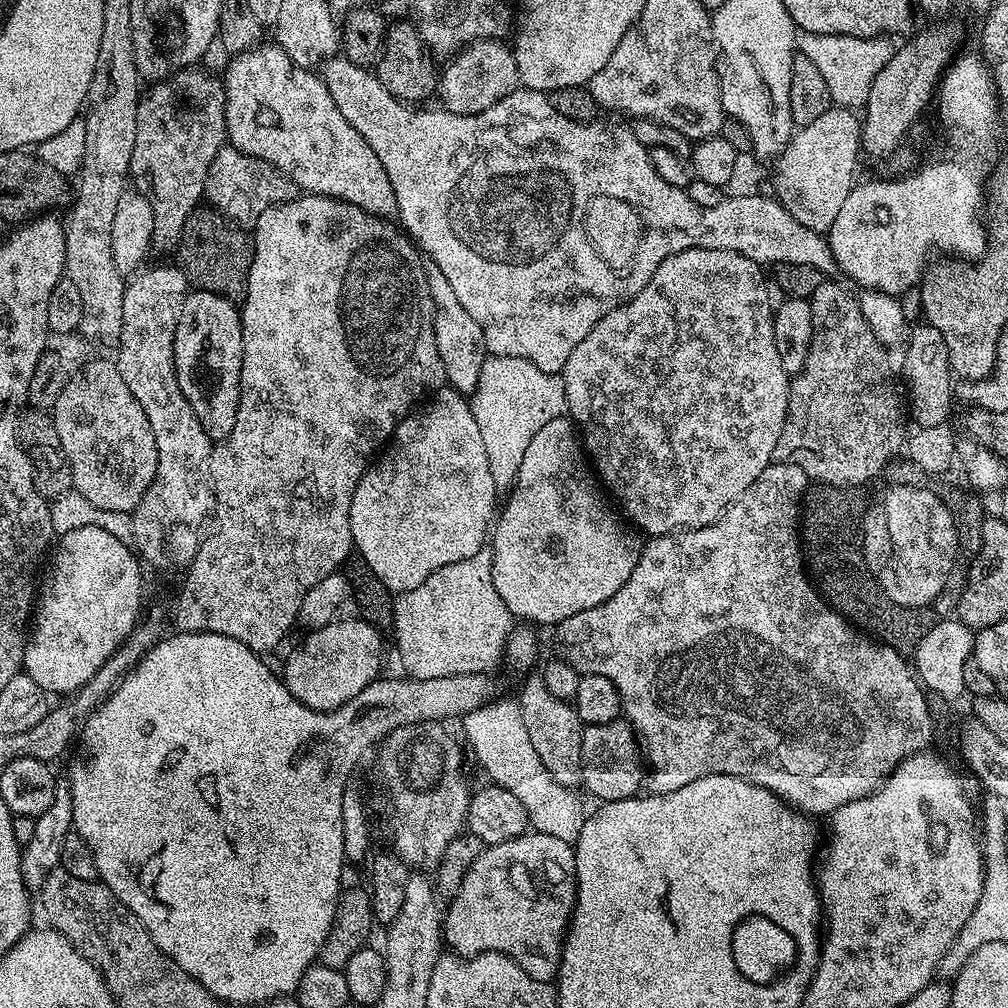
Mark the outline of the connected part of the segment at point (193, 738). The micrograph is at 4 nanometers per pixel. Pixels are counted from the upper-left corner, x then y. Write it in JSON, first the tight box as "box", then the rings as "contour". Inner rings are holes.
{"box":[66,631,497,1005],"contour":[[[177,631],[176,636],[165,635],[157,644],[142,658],[135,661],[136,668],[132,668],[124,676],[124,681],[109,694],[105,700],[101,699],[92,715],[84,722],[82,731],[78,736],[78,743],[75,745],[74,751],[71,753],[72,765],[68,768],[68,777],[66,783],[68,792],[72,796],[72,805],[74,806],[74,818],[72,819],[72,827],[81,836],[82,839],[90,846],[90,850],[94,854],[94,862],[96,863],[97,877],[103,884],[118,897],[123,904],[129,908],[140,919],[142,926],[146,926],[146,930],[150,934],[150,938],[158,946],[158,950],[162,950],[162,954],[166,954],[175,964],[182,966],[182,970],[186,970],[186,974],[190,974],[201,984],[207,992],[216,996],[219,1000],[224,1001],[225,1005],[232,1004],[260,1004],[263,1005],[269,1000],[279,1000],[288,998],[295,993],[300,985],[302,974],[306,974],[306,970],[311,964],[317,963],[320,955],[320,948],[326,942],[326,938],[330,934],[330,926],[334,926],[334,914],[336,907],[340,901],[340,893],[342,891],[342,883],[340,879],[344,876],[344,864],[346,865],[346,857],[344,855],[344,847],[342,846],[342,794],[344,793],[345,784],[353,779],[352,771],[356,768],[356,763],[364,756],[364,751],[373,744],[379,745],[389,734],[396,728],[401,728],[407,724],[421,724],[427,720],[437,722],[449,722],[457,716],[463,718],[468,716],[474,710],[478,710],[483,704],[489,703],[497,695],[496,684],[493,678],[487,672],[464,672],[458,676],[447,676],[446,678],[434,678],[433,680],[414,680],[411,678],[403,678],[404,680],[384,680],[385,678],[377,678],[370,682],[370,686],[366,686],[366,690],[362,690],[362,694],[358,694],[350,702],[346,702],[338,710],[333,712],[319,712],[318,710],[310,710],[310,706],[306,706],[302,702],[298,702],[298,698],[294,698],[294,694],[290,694],[290,690],[284,684],[283,679],[279,675],[276,676],[263,664],[261,657],[257,653],[252,652],[242,642],[238,642],[234,638],[226,638],[226,634],[210,634],[209,632],[182,632]]]}

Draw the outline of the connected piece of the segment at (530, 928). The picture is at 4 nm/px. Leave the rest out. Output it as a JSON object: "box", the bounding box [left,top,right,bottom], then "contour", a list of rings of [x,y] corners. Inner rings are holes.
{"box":[442,830,576,982],"contour":[[[531,830],[524,835],[514,838],[510,842],[498,842],[489,844],[483,849],[484,853],[469,866],[464,872],[464,877],[460,880],[460,885],[456,888],[456,897],[452,900],[452,905],[447,905],[446,911],[442,916],[442,940],[448,944],[453,953],[461,958],[477,956],[483,952],[501,952],[509,956],[530,978],[538,978],[549,982],[555,981],[556,973],[560,970],[560,955],[564,949],[564,937],[568,935],[568,926],[572,923],[572,911],[576,905],[576,854],[573,845],[561,842],[559,838],[550,838],[550,834],[533,832]]]}

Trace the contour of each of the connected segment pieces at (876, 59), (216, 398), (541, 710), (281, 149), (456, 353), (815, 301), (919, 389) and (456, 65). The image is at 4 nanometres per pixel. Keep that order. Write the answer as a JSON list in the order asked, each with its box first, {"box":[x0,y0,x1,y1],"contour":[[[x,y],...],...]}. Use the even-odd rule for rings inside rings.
[{"box":[796,31,897,110],"contour":[[[797,31],[796,51],[810,58],[830,90],[833,105],[860,110],[870,98],[870,86],[882,71],[882,66],[890,62],[897,45],[891,44],[887,35],[882,36],[839,36],[838,34],[814,34]]]},{"box":[174,291,242,442],"contour":[[[189,291],[174,334],[174,370],[190,410],[202,422],[202,430],[213,442],[225,440],[234,430],[240,401],[242,374],[242,326],[240,308],[213,292]]]},{"box":[518,674,585,789],"contour":[[[528,674],[523,680],[518,703],[522,710],[522,722],[526,722],[526,731],[530,733],[530,743],[534,745],[538,758],[542,758],[542,766],[550,770],[553,778],[562,782],[562,786],[575,789],[581,783],[580,763],[585,725],[580,723],[576,709],[569,701],[554,698],[554,694],[550,694],[543,675]]]},{"box":[222,42,397,218],"contour":[[[275,42],[261,43],[251,51],[233,55],[222,73],[226,94],[227,143],[254,158],[262,158],[300,187],[301,193],[329,196],[366,210],[371,216],[392,218],[397,215],[394,186],[378,162],[378,154],[370,150],[370,142],[342,118],[342,110],[334,106],[323,75],[300,68]]]},{"box":[426,264,486,394],"contour":[[[436,264],[427,265],[426,278],[430,286],[430,298],[434,302],[434,342],[438,346],[438,358],[442,358],[444,379],[455,392],[472,394],[478,386],[478,378],[486,359],[482,326],[478,326],[474,317],[463,308],[446,274],[442,274]]]},{"box":[772,282,902,483],"contour":[[[825,282],[818,286],[818,290],[814,290],[814,294],[810,297],[810,314],[814,314],[814,334],[810,338],[810,354],[806,354],[806,362],[802,366],[800,372],[795,373],[791,377],[789,386],[788,386],[788,413],[786,414],[786,422],[782,426],[782,434],[778,438],[778,446],[774,446],[774,454],[772,455],[773,461],[778,464],[789,464],[790,466],[798,466],[802,470],[806,470],[809,481],[819,482],[819,480],[835,480],[840,481],[841,483],[851,483],[853,481],[864,480],[866,476],[872,476],[873,472],[876,472],[877,468],[880,468],[880,464],[883,464],[885,457],[888,456],[888,453],[892,453],[893,449],[896,449],[896,446],[900,444],[901,437],[901,415],[898,414],[898,404],[902,400],[901,393],[896,393],[896,382],[898,386],[898,380],[895,376],[892,377],[892,364],[888,361],[888,352],[889,349],[878,342],[878,338],[874,334],[874,330],[870,330],[870,326],[866,322],[866,318],[862,314],[860,309],[860,301],[855,295],[851,296],[846,289],[843,288],[840,284],[832,284],[836,282]]]},{"box":[902,322,954,428],"contour":[[[920,322],[920,325],[913,325],[909,331],[908,339],[905,345],[904,358],[902,360],[902,382],[906,384],[904,389],[906,400],[912,406],[914,418],[922,428],[926,426],[938,426],[949,421],[950,408],[952,406],[952,396],[954,400],[954,384],[952,388],[952,380],[954,381],[954,374],[949,366],[949,356],[946,350],[945,342],[942,339],[942,334],[935,330],[932,324],[927,322]]]},{"box":[438,43,520,116],"contour":[[[479,43],[461,48],[443,65],[438,76],[438,100],[441,100],[443,111],[462,114],[463,116],[476,116],[482,110],[490,110],[494,102],[506,98],[516,91],[520,84],[520,75],[516,59],[511,50],[480,54]]]}]

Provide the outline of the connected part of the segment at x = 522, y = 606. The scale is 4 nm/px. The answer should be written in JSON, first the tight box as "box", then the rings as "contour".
{"box":[490,415,642,626],"contour":[[[567,415],[546,422],[546,426],[542,426],[542,430],[538,430],[538,434],[534,434],[534,438],[530,438],[530,446],[522,457],[522,467],[518,469],[516,484],[512,487],[511,492],[507,493],[505,500],[508,501],[505,504],[503,501],[502,507],[494,520],[494,531],[490,536],[494,590],[498,590],[502,602],[506,602],[506,606],[512,611],[512,615],[517,621],[527,622],[532,626],[537,626],[536,624],[555,626],[561,624],[566,618],[570,618],[570,614],[582,614],[582,610],[590,610],[590,606],[602,606],[602,602],[606,602],[614,594],[618,594],[618,590],[622,590],[622,586],[626,586],[626,578],[630,578],[634,566],[638,566],[642,547],[642,540],[639,540],[641,537],[625,523],[621,513],[606,499],[605,489],[598,483],[597,477],[589,464],[590,460],[585,453],[581,437],[578,435],[577,425]]]}

